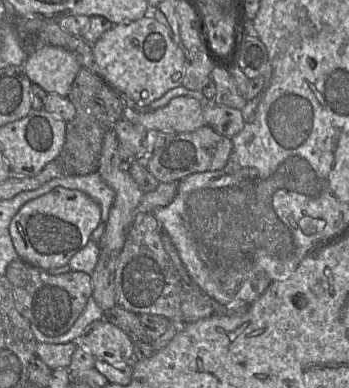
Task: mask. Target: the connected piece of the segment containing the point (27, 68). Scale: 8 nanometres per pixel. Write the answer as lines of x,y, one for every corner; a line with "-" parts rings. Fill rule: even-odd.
46,45
28,55
23,71
31,83
39,85
47,94
67,97
81,67
72,52

